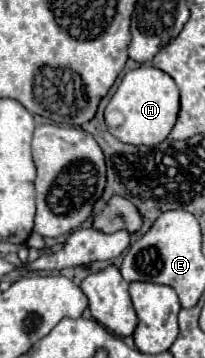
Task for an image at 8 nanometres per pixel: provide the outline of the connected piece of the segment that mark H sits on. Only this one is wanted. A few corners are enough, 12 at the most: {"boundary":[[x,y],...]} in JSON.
{"boundary":[[150,63],[124,75],[104,109],[122,143],[170,135],[180,97]]}

